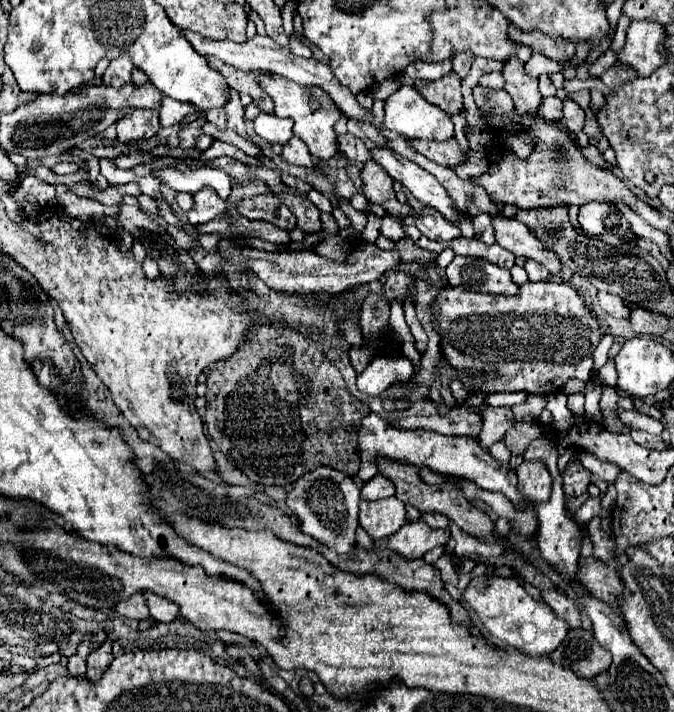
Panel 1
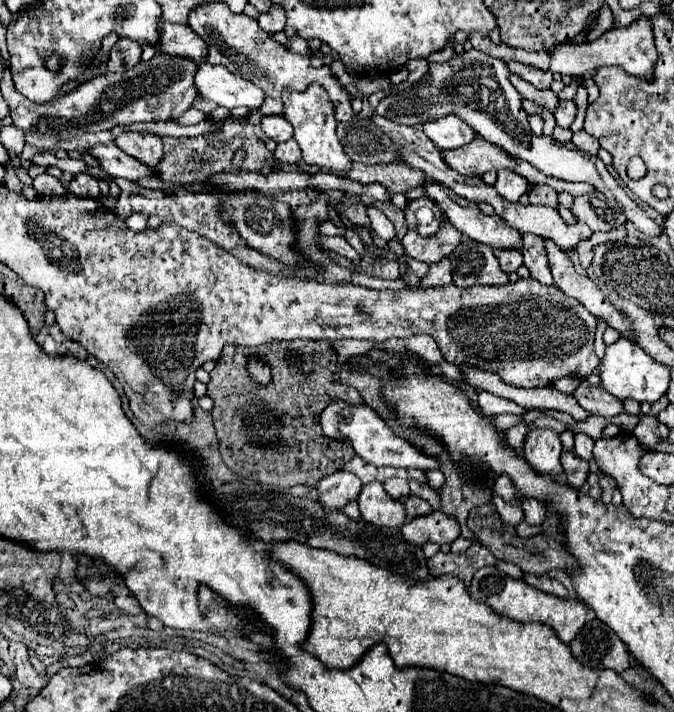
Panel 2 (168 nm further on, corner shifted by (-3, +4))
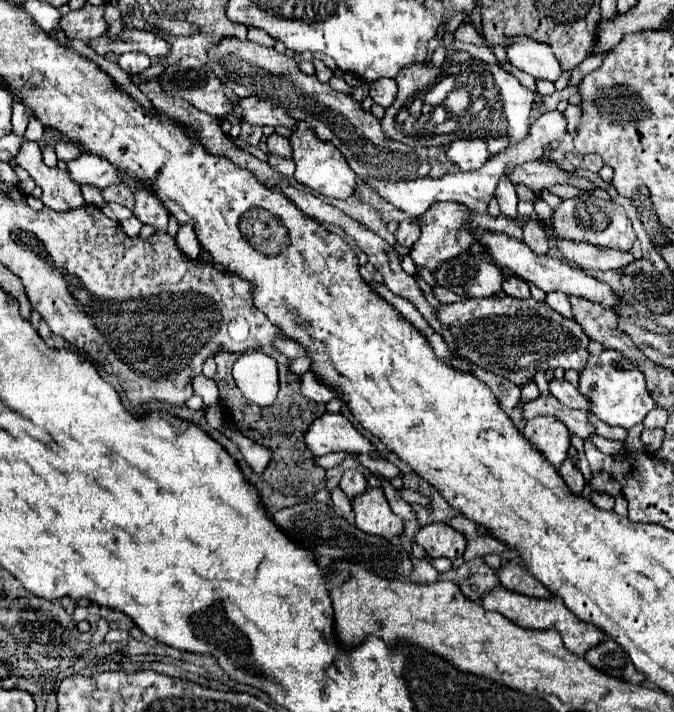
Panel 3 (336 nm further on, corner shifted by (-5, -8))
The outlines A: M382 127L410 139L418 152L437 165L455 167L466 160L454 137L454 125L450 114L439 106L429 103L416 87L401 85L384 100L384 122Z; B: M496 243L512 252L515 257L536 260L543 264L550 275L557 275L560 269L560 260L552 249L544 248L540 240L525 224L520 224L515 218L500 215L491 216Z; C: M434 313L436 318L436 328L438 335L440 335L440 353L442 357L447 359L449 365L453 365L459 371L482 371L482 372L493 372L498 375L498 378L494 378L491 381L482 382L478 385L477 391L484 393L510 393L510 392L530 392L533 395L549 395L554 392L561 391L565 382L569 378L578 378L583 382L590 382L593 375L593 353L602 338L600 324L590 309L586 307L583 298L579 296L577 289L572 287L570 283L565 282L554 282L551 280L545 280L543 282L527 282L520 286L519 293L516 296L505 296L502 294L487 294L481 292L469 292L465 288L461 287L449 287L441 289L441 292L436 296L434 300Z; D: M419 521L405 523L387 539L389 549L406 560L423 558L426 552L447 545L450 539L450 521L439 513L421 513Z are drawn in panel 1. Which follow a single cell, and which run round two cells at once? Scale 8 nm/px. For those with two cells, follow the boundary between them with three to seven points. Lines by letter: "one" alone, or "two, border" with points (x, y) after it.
A: two, border (453, 137), (441, 141), (421, 138), (410, 139)
B: one
C: one
D: two, border (421, 519), (430, 527), (447, 529), (449, 531)

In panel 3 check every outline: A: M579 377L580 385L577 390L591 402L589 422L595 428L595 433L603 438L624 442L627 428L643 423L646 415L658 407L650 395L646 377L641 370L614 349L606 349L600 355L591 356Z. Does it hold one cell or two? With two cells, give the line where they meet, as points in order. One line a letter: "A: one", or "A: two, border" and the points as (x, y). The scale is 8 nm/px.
A: two, border (591, 413), (605, 423), (620, 425), (626, 429)

